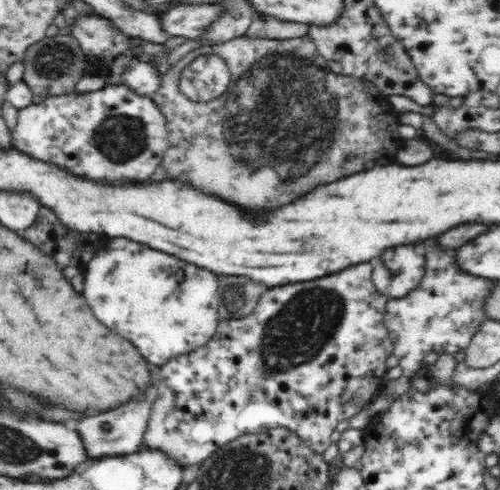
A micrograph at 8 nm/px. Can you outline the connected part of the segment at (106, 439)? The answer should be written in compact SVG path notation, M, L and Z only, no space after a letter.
M157 381L151 383L141 395L131 397L119 409L85 417L75 425L75 431L80 435L84 451L89 457L103 457L103 455L129 455L139 450L143 435L150 419L150 409L158 397Z

